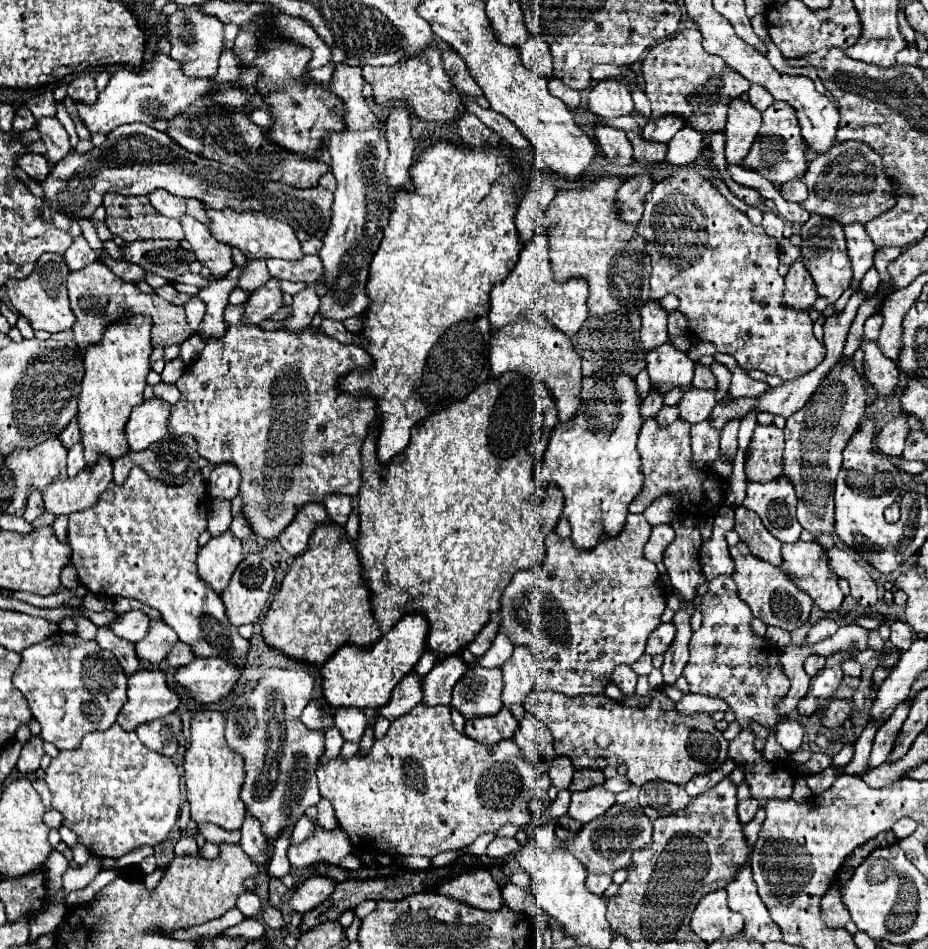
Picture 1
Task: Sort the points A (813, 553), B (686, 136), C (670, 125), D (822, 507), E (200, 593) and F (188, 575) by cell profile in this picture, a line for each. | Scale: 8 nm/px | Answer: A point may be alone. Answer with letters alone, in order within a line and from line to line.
A
B
C
D
E F

